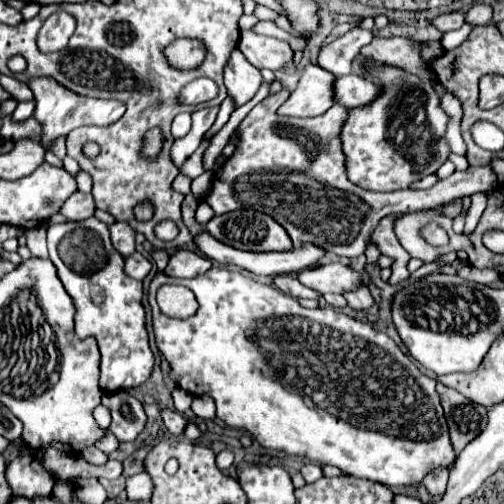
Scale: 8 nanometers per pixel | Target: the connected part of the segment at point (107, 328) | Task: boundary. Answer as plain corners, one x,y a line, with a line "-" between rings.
97,217
49,225
47,247
49,259
55,263
57,273
77,307
75,333
81,339
93,335
99,343
101,389
111,393
117,389
137,387
147,381
155,361
147,343
145,309
141,305
143,285
123,271
123,255
119,255
111,245
107,225

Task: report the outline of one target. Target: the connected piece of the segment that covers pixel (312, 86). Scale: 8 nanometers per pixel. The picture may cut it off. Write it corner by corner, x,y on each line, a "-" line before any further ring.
307,65
297,89
277,109
287,117
317,117
333,105
333,81
331,73
323,73
319,65

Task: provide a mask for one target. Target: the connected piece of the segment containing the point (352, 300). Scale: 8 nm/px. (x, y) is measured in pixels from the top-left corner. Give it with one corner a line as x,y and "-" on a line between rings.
367,287
359,289
357,293
345,293
345,299
347,299
347,303
349,303
349,307
353,311
367,311
375,303
375,299
371,297
371,293
369,293

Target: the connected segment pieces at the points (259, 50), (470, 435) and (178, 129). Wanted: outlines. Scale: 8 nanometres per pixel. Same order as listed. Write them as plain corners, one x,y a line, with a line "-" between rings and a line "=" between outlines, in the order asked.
249,31
241,33
237,47
257,69
277,71
293,59
293,49
287,41
279,41
273,37
263,39
263,35
255,35
=
437,383
437,393
441,397
441,405
449,425
451,445
457,453
461,453
463,447
485,429
487,409
483,405
469,401
455,389
445,387
443,383
=
181,113
181,115
177,115
175,117
175,121
173,121
173,137
175,139
179,139
179,137
185,137
187,133
189,133
189,129
191,129
191,115
189,113

